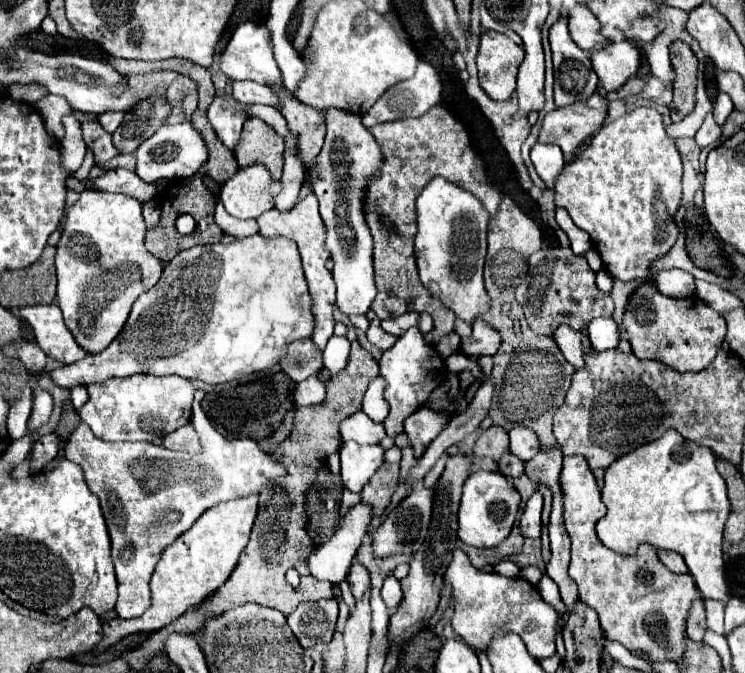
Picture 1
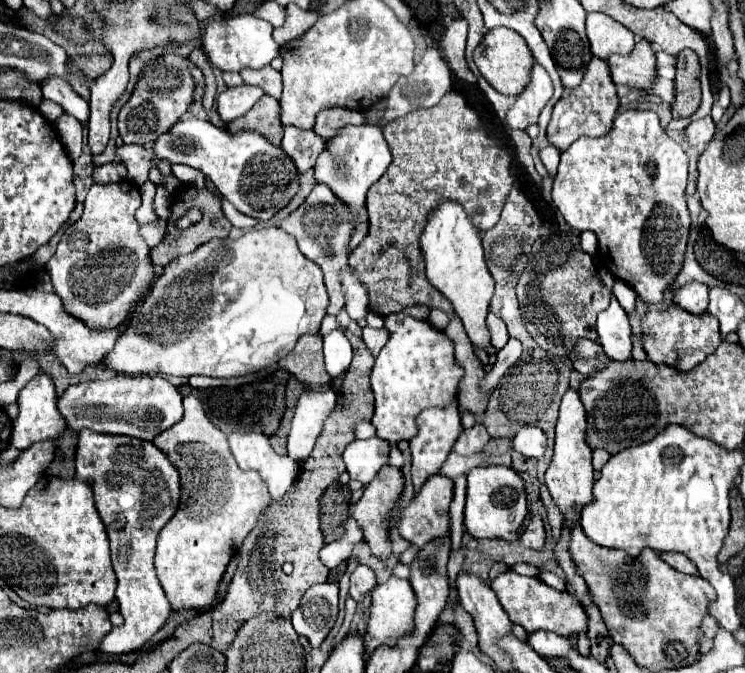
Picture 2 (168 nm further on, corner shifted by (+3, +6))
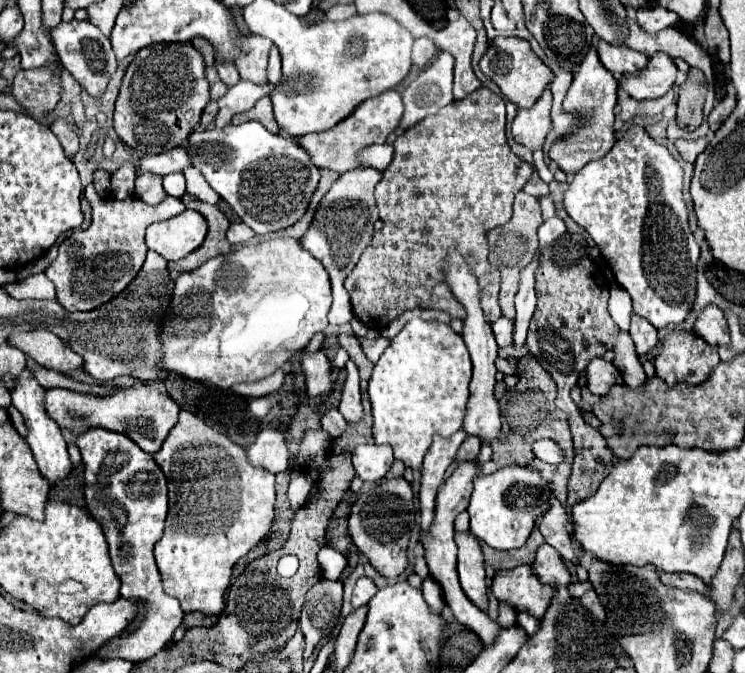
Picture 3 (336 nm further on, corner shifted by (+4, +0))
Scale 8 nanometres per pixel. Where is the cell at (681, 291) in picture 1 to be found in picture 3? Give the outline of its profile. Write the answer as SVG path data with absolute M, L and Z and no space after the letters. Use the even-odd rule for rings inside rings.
M709 304L699 312L693 332L699 334L701 338L705 338L705 342L709 342L713 346L729 344L729 328L727 328L723 310L717 308L715 304Z

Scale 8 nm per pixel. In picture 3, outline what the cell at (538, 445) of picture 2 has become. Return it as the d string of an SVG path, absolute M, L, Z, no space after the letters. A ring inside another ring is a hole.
M549 438L537 440L533 444L533 454L535 454L535 458L539 458L541 462L547 462L547 464L559 464L563 460L563 454L561 454L559 444L555 444Z

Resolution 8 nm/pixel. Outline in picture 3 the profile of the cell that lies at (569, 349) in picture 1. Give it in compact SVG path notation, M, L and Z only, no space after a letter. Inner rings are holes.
M603 358L589 360L585 374L587 374L587 388L595 396L605 396L609 392L609 386L613 386L615 382L623 382L623 378L621 378L619 370L613 366L613 362L607 362Z

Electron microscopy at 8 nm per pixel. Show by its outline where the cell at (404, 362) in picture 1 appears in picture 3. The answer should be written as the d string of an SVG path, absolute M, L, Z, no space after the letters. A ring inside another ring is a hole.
M413 318L391 340L369 380L375 444L391 444L395 458L413 470L421 470L433 434L451 436L461 430L469 382L471 360L463 338L449 324Z

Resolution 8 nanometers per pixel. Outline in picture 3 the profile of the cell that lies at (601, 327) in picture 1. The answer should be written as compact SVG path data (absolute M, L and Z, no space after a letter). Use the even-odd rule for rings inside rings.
M617 330L613 336L613 346L611 350L615 352L615 358L613 358L613 364L617 366L617 370L621 372L623 376L623 382L627 386L641 386L645 382L645 372L643 372L643 366L639 362L639 356L635 352L635 344L631 340L631 334L627 330Z

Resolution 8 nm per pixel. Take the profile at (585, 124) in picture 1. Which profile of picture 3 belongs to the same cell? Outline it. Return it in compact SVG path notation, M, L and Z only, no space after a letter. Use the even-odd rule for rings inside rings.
M591 48L585 56L585 62L581 62L573 84L563 100L563 110L569 114L579 114L579 126L573 134L567 134L565 138L559 138L553 142L549 150L549 158L567 174L573 174L581 166L585 166L591 160L597 160L609 152L609 148L615 144L615 104L617 104L617 80L609 70L605 70L597 58L597 50Z

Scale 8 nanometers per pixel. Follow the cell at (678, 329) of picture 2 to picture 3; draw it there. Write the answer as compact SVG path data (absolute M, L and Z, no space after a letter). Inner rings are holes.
M673 330L661 342L661 350L655 356L653 364L657 376L663 378L669 386L675 386L677 382L701 384L703 380L707 380L711 370L719 364L719 354L717 354L717 346L707 344L701 336L693 334L691 330Z

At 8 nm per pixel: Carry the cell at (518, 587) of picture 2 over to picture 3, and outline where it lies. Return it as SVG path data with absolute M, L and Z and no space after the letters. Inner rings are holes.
M517 566L511 570L497 570L493 578L493 596L499 602L509 604L517 612L527 612L537 620L543 620L555 588L541 584L533 578L531 566Z

